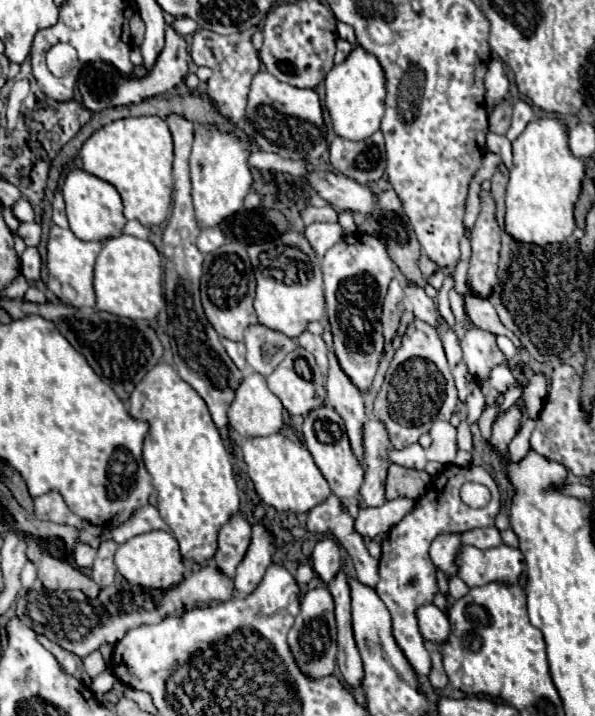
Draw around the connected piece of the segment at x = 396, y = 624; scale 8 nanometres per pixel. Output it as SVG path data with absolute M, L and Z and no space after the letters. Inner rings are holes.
M447 464L435 482L427 488L427 492L417 500L415 508L411 514L407 514L395 528L389 530L389 534L383 538L383 554L379 560L379 584L375 586L379 598L385 602L385 606L391 612L393 618L393 638L401 652L405 654L407 662L415 670L417 676L427 676L431 668L429 654L423 646L423 636L417 628L417 618L415 618L415 608L427 602L433 602L433 596L437 592L437 582L435 582L435 566L427 554L429 544L437 534L443 532L465 532L471 528L479 526L493 526L493 518L499 512L499 490L489 472L481 466L469 466L469 468L459 468L455 464ZM465 482L479 482L485 484L491 490L491 502L485 508L471 508L467 506L461 496L459 488ZM413 578L417 578L415 584L409 584Z

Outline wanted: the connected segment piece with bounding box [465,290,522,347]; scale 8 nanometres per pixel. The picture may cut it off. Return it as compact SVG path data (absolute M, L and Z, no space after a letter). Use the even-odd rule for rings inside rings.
M469 290L469 292L465 294L465 312L467 312L469 320L471 320L475 326L479 326L479 328L483 328L483 330L487 330L487 332L491 332L491 334L495 334L495 336L499 336L499 334L509 336L509 339L512 340L516 347L522 346L515 334L501 324L495 308L491 306L491 302L489 302L487 298L479 298L479 296L475 296L475 294Z

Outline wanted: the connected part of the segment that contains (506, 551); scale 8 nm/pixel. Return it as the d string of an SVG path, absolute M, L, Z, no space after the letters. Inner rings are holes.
M461 544L455 554L457 576L469 586L483 586L491 580L511 582L525 568L525 560L519 548L511 546L495 546L489 550L479 550L475 546Z

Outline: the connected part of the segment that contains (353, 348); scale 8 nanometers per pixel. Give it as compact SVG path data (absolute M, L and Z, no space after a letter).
M357 232L355 236L343 236L333 248L329 248L321 268L327 316L333 332L337 360L353 384L365 392L373 382L377 364L383 356L381 306L383 296L387 294L387 284L395 278L395 264L381 240Z

